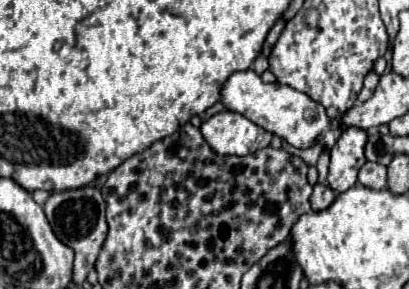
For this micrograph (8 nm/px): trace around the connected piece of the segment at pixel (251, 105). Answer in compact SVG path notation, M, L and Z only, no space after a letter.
M253 70L231 74L231 78L225 82L221 90L221 102L227 110L243 114L257 126L287 140L295 148L311 148L315 140L331 126L331 118L319 102L311 100L303 92L293 90L291 86L283 86L277 82L265 84Z

